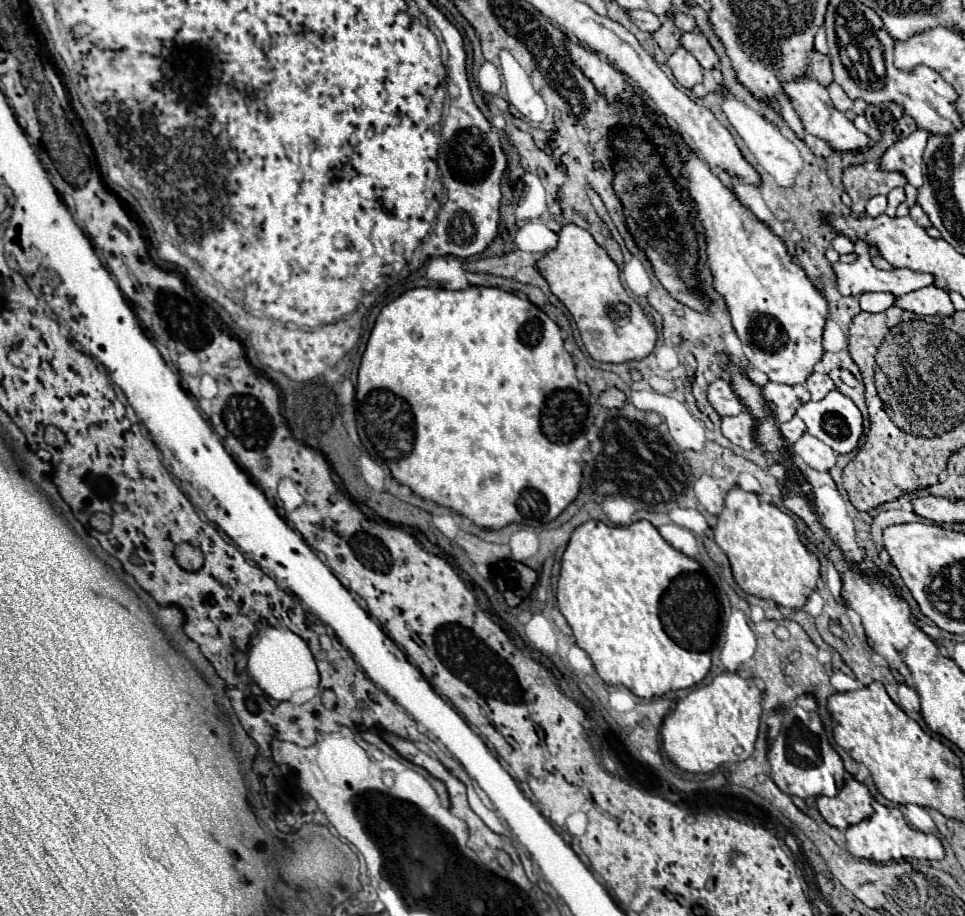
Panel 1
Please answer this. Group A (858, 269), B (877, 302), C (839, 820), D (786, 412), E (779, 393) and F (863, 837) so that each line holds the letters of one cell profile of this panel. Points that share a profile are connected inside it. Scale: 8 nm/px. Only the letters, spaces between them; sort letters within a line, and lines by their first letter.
A
B
C
D E
F

